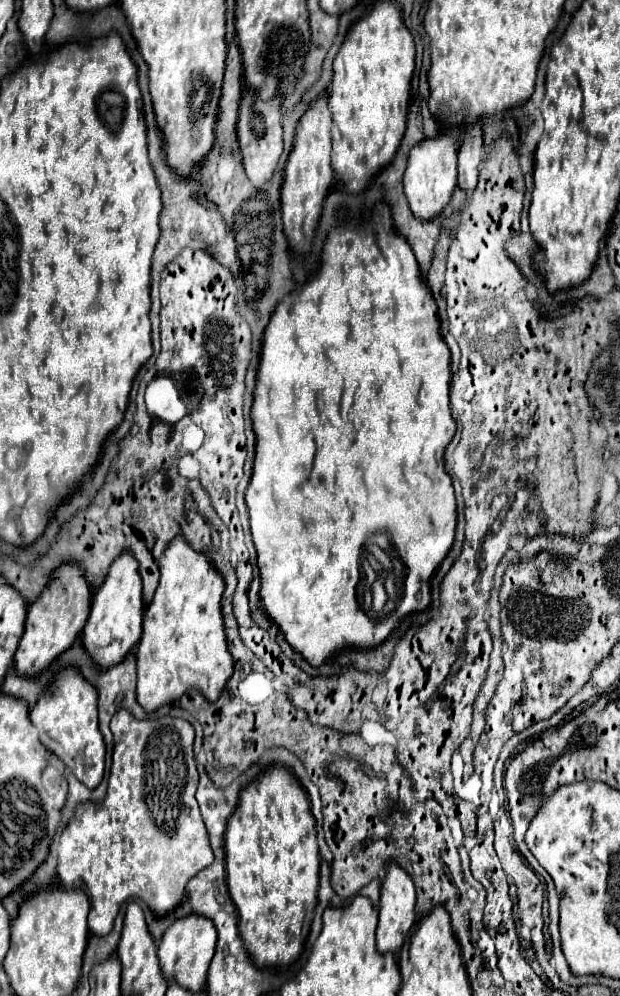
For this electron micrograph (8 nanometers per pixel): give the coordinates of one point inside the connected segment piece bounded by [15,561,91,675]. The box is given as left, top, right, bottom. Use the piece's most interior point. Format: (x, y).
(54, 621)

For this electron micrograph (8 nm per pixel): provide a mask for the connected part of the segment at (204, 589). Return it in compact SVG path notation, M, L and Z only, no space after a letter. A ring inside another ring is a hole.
M175 537L161 555L161 579L153 601L145 609L143 635L137 643L137 703L145 711L155 711L167 703L177 701L189 689L201 691L207 701L217 701L233 675L233 657L227 649L225 623L221 615L221 597L225 593L225 581L221 573L211 565L205 553L195 551L183 537Z

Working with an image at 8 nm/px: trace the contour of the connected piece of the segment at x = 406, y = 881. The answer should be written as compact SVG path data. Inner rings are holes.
M389 861L385 867L385 879L381 883L381 897L379 897L379 925L377 925L377 949L381 953L395 953L401 949L409 929L415 923L415 885L411 877L395 863Z

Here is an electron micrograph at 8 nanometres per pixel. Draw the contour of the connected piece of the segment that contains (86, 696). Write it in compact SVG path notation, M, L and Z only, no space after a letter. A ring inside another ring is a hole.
M75 667L59 669L47 691L43 691L35 707L31 707L31 721L37 727L39 739L49 749L49 753L57 755L87 789L95 789L95 785L101 783L105 767L105 743L97 725L99 691L81 675L83 673Z

